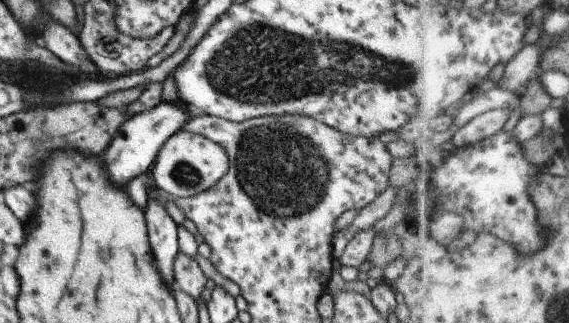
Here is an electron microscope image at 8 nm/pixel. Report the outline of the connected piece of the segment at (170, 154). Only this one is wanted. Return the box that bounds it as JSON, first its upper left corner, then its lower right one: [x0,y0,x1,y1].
[149,130,229,203]

